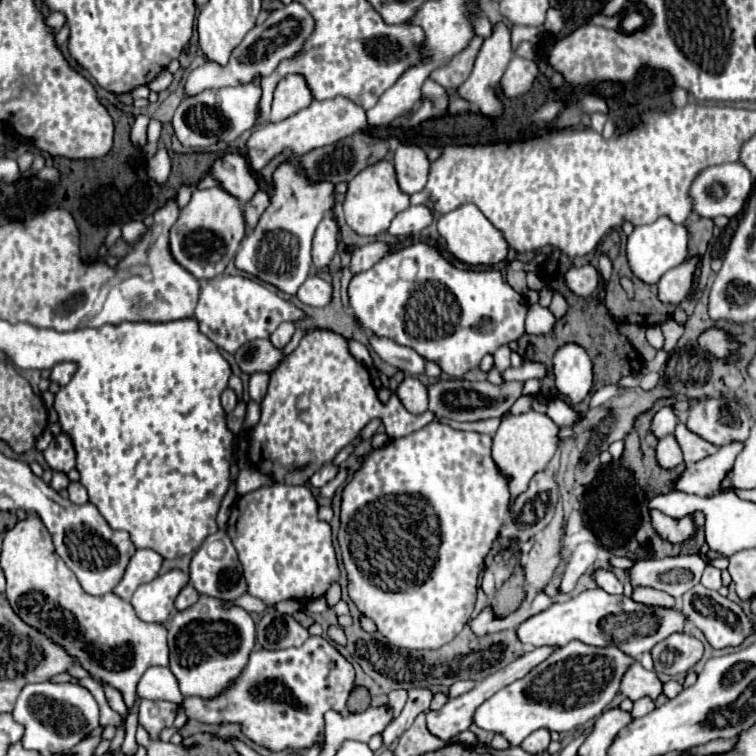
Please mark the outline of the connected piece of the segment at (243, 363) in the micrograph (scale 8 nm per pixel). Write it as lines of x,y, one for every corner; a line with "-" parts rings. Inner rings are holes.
255,339
253,343
245,343
237,349
235,361
247,375
257,371
275,371
281,361
281,351
275,349
269,339

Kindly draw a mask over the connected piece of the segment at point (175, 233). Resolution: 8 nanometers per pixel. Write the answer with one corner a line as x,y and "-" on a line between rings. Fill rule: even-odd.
221,187
195,189
191,201
181,209
177,223
171,229
171,255
173,259
193,273
197,279
213,279
223,273
229,261
233,261
241,241
245,237
243,209
233,195
-
211,239
211,245
209,245

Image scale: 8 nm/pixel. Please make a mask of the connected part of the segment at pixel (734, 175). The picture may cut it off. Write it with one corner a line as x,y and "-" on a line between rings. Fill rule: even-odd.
741,161
735,163
723,163
723,165
715,165
715,167
707,167
705,171
699,173
699,177
695,179
693,187
691,187
691,195
695,199
695,213
699,213
701,217
735,217
737,213
741,213
749,193
753,189
753,177
749,175
749,171
745,171
745,165

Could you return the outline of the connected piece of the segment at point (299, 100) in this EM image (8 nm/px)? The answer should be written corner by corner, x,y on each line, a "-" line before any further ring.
287,75
277,83
275,99
273,99
273,111
269,121
283,121
297,111
305,109
311,103
313,95
309,91
309,85
305,83
303,75

